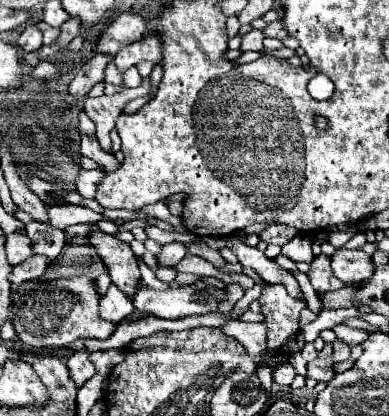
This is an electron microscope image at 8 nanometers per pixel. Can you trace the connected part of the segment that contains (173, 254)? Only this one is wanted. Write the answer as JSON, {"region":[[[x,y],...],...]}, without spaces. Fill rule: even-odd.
{"region":[[[169,243],[169,245],[163,245],[163,251],[157,255],[157,261],[165,267],[173,267],[177,265],[187,253],[187,247],[181,245],[181,243]]]}

